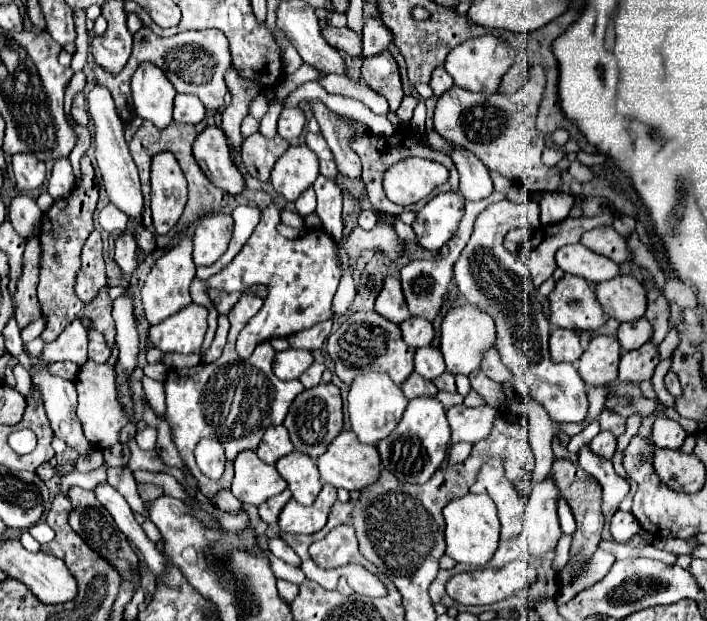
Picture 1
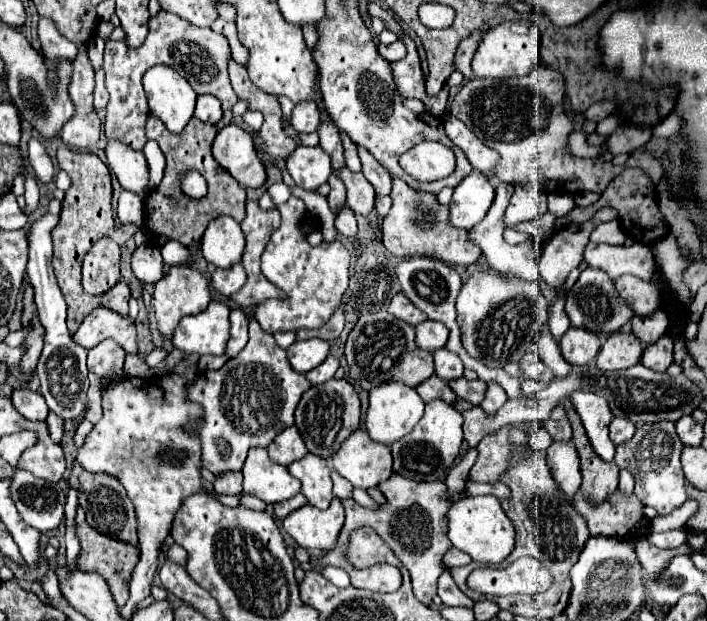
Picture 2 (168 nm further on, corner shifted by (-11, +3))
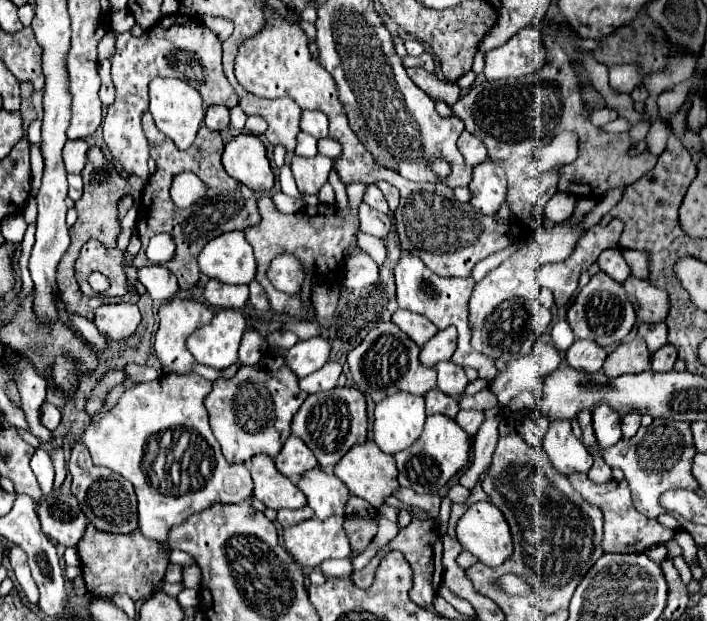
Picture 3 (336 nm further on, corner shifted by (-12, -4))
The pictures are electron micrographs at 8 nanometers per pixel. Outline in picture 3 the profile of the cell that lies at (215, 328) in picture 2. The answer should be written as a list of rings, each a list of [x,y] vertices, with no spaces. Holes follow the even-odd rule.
[[[218,309],[212,321],[194,331],[186,347],[194,359],[214,369],[226,369],[238,361],[238,345],[246,329],[246,319],[236,309]]]

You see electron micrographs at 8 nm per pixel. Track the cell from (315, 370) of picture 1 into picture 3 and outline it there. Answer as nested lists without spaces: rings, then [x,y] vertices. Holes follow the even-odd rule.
[[[328,361],[316,373],[312,373],[308,377],[302,377],[300,379],[300,389],[304,389],[306,393],[320,393],[320,391],[334,389],[336,383],[338,383],[340,373],[342,373],[342,365],[336,363],[336,361]]]

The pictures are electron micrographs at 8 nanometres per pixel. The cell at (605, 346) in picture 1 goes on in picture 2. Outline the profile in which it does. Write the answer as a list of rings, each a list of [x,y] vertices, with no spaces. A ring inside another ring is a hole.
[[[611,334],[597,354],[597,366],[601,370],[623,370],[639,364],[643,346],[633,334]]]

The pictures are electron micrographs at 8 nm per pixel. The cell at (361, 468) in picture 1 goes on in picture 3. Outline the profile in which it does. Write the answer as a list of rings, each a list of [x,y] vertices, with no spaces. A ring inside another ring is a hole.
[[[364,441],[360,445],[354,445],[340,459],[340,463],[336,463],[334,475],[346,483],[346,487],[350,489],[350,495],[362,497],[362,499],[366,499],[374,507],[382,507],[384,497],[392,495],[394,489],[398,487],[398,479],[396,479],[398,471],[396,471],[394,457],[388,455],[388,453],[384,453],[384,451],[380,451],[374,441]]]

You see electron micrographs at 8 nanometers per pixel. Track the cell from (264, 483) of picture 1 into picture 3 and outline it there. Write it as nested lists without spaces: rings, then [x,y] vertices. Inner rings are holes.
[[[268,455],[252,457],[252,479],[254,479],[254,497],[272,509],[298,509],[306,505],[304,493],[284,477]]]

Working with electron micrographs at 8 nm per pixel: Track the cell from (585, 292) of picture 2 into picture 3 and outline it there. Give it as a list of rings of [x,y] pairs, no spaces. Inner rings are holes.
[[[600,271],[576,295],[572,307],[566,313],[566,321],[570,323],[576,337],[590,339],[590,341],[598,343],[600,347],[608,349],[612,345],[618,345],[630,333],[630,329],[636,321],[636,313],[634,313],[632,303],[626,299],[624,287],[620,283],[616,283],[614,279],[610,279],[604,271]]]

